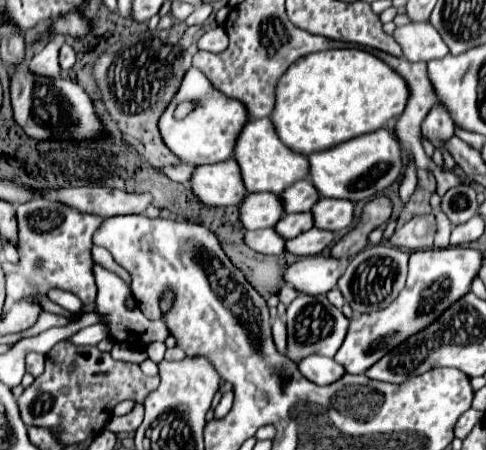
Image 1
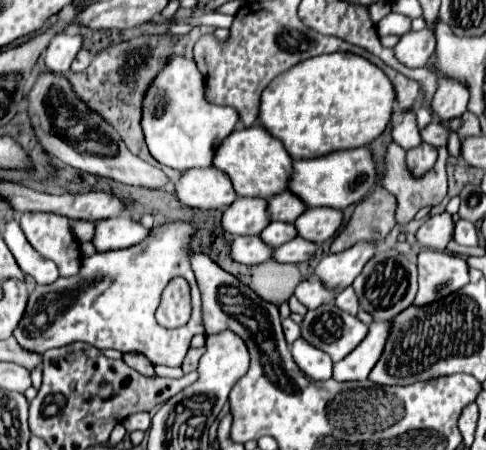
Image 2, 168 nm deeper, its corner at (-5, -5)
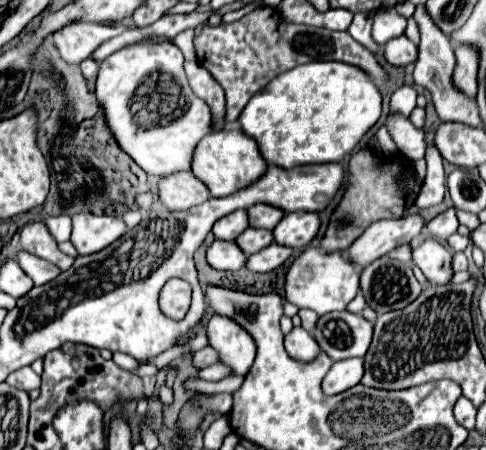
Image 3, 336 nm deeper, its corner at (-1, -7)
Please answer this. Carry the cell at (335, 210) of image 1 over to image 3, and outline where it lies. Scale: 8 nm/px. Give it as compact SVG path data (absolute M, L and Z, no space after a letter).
M292 212L292 214L284 214L284 218L278 222L272 234L274 234L276 244L282 244L294 250L302 250L316 236L318 228L320 228L318 214Z

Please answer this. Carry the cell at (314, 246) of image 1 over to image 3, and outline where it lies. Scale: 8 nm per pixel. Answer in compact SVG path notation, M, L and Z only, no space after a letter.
M270 244L262 248L262 252L250 254L246 260L246 268L252 272L272 272L280 268L290 254L292 254L290 248L280 246L280 244Z

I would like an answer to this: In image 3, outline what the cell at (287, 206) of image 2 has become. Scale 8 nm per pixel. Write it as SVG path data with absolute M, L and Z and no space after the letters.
M256 204L248 210L248 224L252 228L264 228L274 230L276 224L282 220L284 212L278 212L278 208L266 208L266 204Z

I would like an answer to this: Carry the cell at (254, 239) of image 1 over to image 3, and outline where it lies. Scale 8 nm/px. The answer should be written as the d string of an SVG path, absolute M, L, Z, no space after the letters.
M214 240L206 248L206 260L216 270L240 270L240 268L244 268L246 256L244 256L244 252L240 252L236 242Z

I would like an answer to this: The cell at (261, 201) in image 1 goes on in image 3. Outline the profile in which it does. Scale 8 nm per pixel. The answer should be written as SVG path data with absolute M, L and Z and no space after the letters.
M242 210L242 212L234 212L234 214L224 216L222 220L218 220L212 228L212 234L218 240L236 240L246 228L248 228L246 210Z

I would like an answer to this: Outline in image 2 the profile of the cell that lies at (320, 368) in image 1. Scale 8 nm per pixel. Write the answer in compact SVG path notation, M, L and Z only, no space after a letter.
M300 338L292 344L292 356L294 362L300 366L300 370L316 380L330 380L332 378L332 360L328 354L322 354L322 350L314 350L314 346L310 346L308 342L302 342Z

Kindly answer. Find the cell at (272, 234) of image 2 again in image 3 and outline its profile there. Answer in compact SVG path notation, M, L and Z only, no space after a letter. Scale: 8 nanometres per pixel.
M246 228L238 238L236 238L236 244L238 248L250 256L266 246L270 246L274 242L274 236L270 230L258 230L258 228Z

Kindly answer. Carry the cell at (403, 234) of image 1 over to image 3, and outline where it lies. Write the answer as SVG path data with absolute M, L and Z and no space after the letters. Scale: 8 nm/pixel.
M452 206L452 208L448 208L446 212L442 212L442 214L438 214L434 220L430 220L428 222L428 232L436 238L436 240L440 240L440 242L446 242L446 236L450 236L450 234L454 234L456 230L458 230L458 218L456 218L456 208Z

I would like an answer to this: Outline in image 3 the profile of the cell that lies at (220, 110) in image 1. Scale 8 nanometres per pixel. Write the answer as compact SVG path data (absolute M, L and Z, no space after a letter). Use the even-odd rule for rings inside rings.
M172 42L124 46L100 64L96 98L104 110L106 126L120 150L146 174L170 176L178 170L190 170L194 146L210 132L210 108L192 92L182 64L184 56ZM132 98L136 98L134 110Z

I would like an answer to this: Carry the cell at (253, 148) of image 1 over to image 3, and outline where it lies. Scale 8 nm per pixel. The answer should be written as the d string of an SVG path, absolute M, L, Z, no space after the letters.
M222 128L218 132L210 132L204 136L194 148L192 156L192 172L198 180L202 180L210 192L210 196L230 196L246 186L250 186L262 172L266 172L266 162L262 162L258 144L246 136L240 128Z

